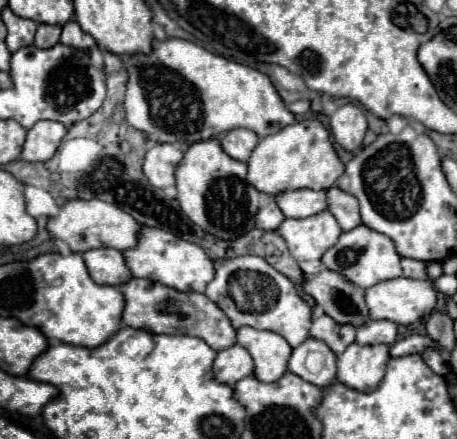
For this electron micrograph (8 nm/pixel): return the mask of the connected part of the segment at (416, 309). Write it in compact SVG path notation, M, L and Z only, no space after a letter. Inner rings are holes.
M397 277L365 289L365 303L369 309L369 319L389 319L393 323L411 325L413 321L429 315L437 307L437 291L427 281Z

